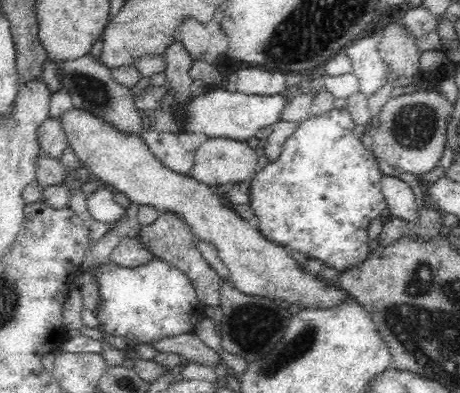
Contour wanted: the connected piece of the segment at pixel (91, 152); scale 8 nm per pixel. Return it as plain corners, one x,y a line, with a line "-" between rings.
72,108
66,114
63,114
59,121
62,123
66,138
70,148
76,153
77,159
82,164
89,166
91,172
101,182
108,182
112,185
111,189
122,192
128,196
130,204
146,204
154,206
160,212
173,212
184,222
193,228
193,233
202,241
211,242
218,251
218,256
230,271
233,278
234,288
244,295
253,297
271,298
274,300
286,300
289,304
297,304
302,309
310,306
336,306
338,302
346,300
349,294
338,287
322,286
322,282
316,282
316,275
310,271
300,271
298,264
283,245
277,245
268,240
260,230
251,227
240,215
234,210
222,205
218,195
210,191
206,184
196,182
187,175
178,174
164,166
144,143
143,138
134,135
124,135
118,132
110,123
105,123
97,116
90,114
82,109

